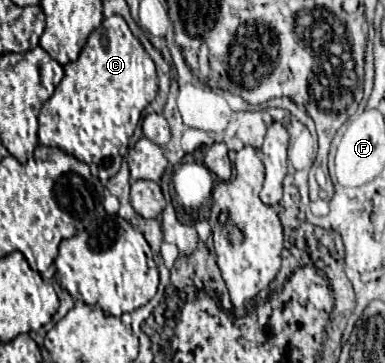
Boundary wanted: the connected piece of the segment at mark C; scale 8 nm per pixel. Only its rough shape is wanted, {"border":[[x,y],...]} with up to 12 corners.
{"border":[[122,16],[104,18],[40,108],[38,142],[106,184],[156,92]]}

